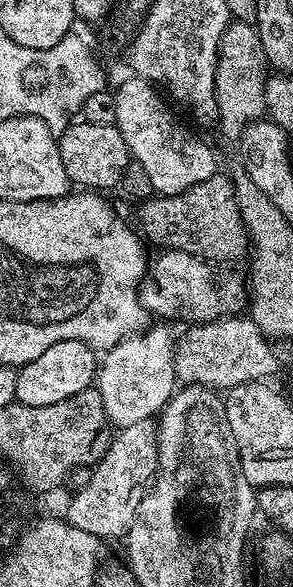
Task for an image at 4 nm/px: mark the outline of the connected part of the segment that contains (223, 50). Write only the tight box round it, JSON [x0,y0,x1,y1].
[215,21,269,140]

